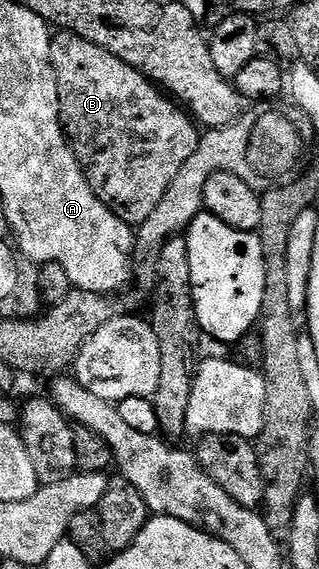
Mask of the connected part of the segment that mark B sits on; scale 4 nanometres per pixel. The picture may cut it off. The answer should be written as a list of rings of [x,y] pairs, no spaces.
[[[59,31],[51,39],[50,71],[58,88],[58,115],[62,117],[66,143],[82,167],[86,183],[98,195],[99,202],[111,208],[115,216],[128,225],[141,226],[148,214],[160,206],[160,198],[164,198],[164,190],[172,186],[172,178],[176,178],[180,166],[184,166],[197,150],[200,132],[195,121],[175,107],[141,72],[71,32]]]

